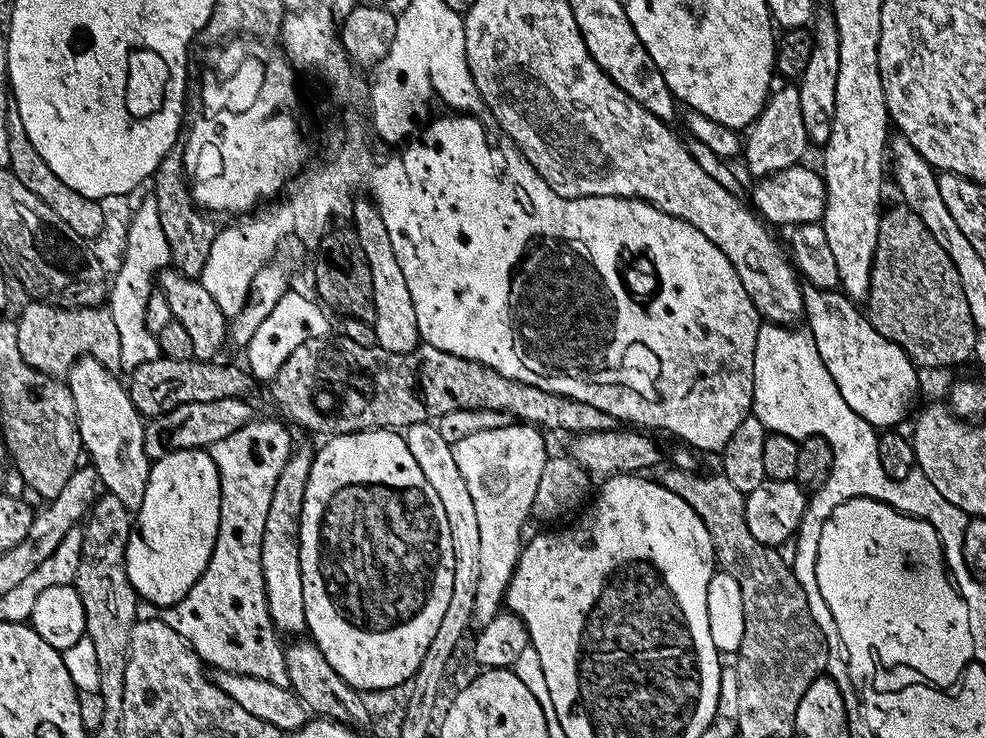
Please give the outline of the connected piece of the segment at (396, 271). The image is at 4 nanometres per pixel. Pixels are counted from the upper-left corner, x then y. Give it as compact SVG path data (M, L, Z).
M360 198L355 201L352 224L356 237L360 239L362 250L366 250L370 274L374 278L374 327L377 345L382 350L390 350L394 354L413 352L422 343L418 330L418 301L406 282L402 266L398 266L398 254L394 254L394 242L390 242L390 234L381 218L381 212L371 199Z

